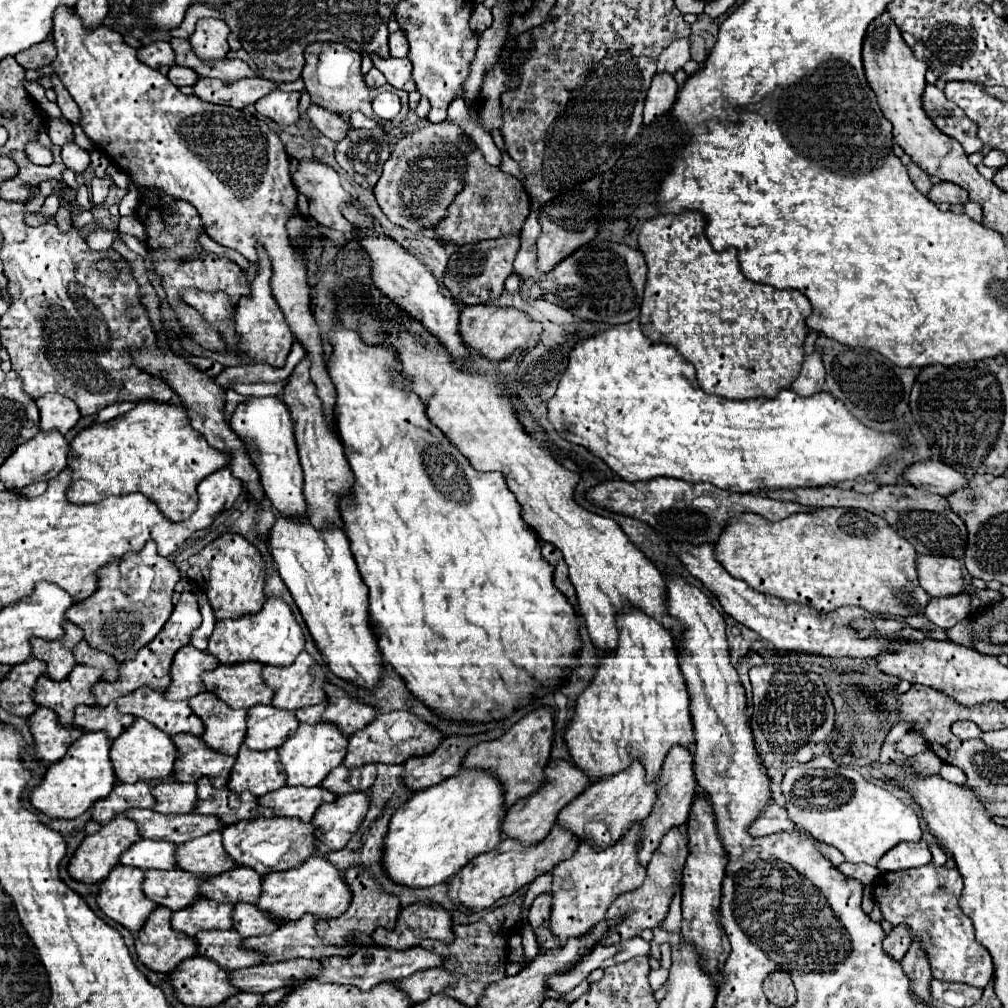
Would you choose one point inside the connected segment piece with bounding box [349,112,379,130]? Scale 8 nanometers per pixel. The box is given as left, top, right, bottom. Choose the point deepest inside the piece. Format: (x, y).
(358, 121)

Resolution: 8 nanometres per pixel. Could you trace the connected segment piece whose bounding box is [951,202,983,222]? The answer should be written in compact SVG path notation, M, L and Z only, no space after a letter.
M967 202L967 204L957 204L957 206L951 206L951 212L955 214L967 214L969 218L981 222L983 214L981 214L981 206L977 202Z

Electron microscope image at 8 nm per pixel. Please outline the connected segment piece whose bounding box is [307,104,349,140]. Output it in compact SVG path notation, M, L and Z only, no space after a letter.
M311 104L307 108L307 116L313 122L313 126L321 134L325 134L327 138L331 138L331 140L341 140L341 136L345 136L345 132L349 130L349 124L341 116L331 114L331 112L327 112L325 108L321 108L317 104Z

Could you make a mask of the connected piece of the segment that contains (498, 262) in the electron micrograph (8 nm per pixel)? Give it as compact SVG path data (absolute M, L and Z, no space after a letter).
M519 234L501 236L495 240L481 240L477 244L465 244L451 250L447 272L445 272L445 288L451 296L461 298L465 306L471 304L485 304L501 296L505 278L513 272L513 260L521 248Z

